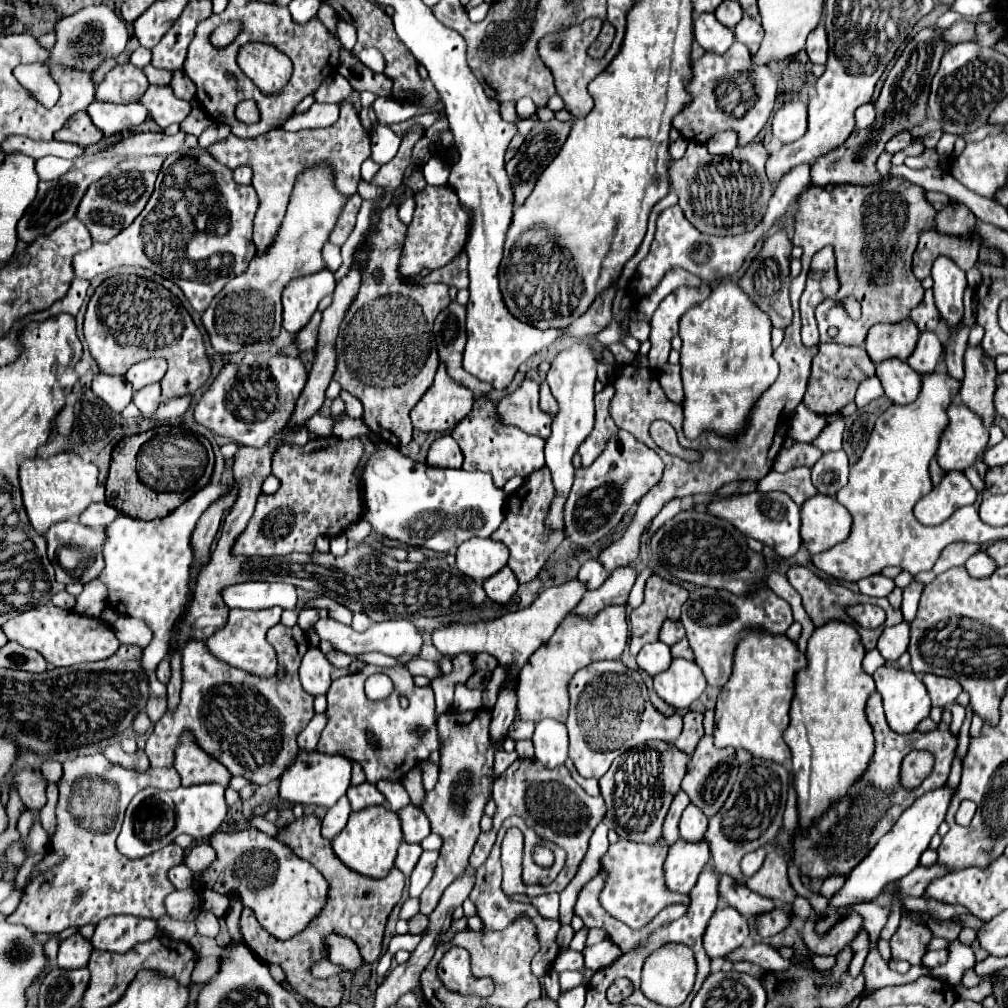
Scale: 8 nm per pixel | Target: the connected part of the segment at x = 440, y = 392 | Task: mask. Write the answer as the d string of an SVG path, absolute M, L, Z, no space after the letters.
M439 363L433 385L411 411L411 423L425 433L447 431L469 415L473 403L473 391L451 379L445 371L445 363Z

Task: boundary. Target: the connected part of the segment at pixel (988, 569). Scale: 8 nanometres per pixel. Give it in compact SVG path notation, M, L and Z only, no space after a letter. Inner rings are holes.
M979 551L979 553L975 553L975 555L971 555L971 557L967 559L965 569L967 569L969 575L981 579L981 577L987 577L987 575L995 573L997 563L995 563L993 557L987 555L987 551Z

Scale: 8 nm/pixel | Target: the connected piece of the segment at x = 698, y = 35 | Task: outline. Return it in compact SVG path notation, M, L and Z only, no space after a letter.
M703 13L695 19L695 41L711 53L723 55L735 41L733 31L721 25L713 13Z

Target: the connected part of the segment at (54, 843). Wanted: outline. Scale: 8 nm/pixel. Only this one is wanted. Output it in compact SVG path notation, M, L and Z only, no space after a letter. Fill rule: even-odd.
M89 755L89 757L77 757L73 761L63 763L63 777L59 781L59 805L57 805L57 833L51 839L49 847L57 851L59 855L65 855L65 861L51 871L43 873L41 877L33 879L23 893L23 899L13 915L7 917L9 923L19 923L31 929L33 933L59 933L69 927L79 927L93 923L97 925L101 919L109 915L131 914L138 917L157 920L165 911L165 897L175 891L173 883L169 881L167 873L171 867L181 865L185 859L185 849L179 847L177 843L169 843L161 851L155 851L155 855L147 855L141 859L127 859L121 855L115 847L115 839L119 835L119 827L123 821L125 807L133 799L133 795L145 787L157 787L157 789L177 789L179 783L179 773L169 767L169 769L147 769L145 773L139 771L127 771L123 767L109 765L103 755ZM77 807L89 807L89 811L77 811ZM111 821L109 827L103 827L105 831L95 831L101 829L99 823Z

